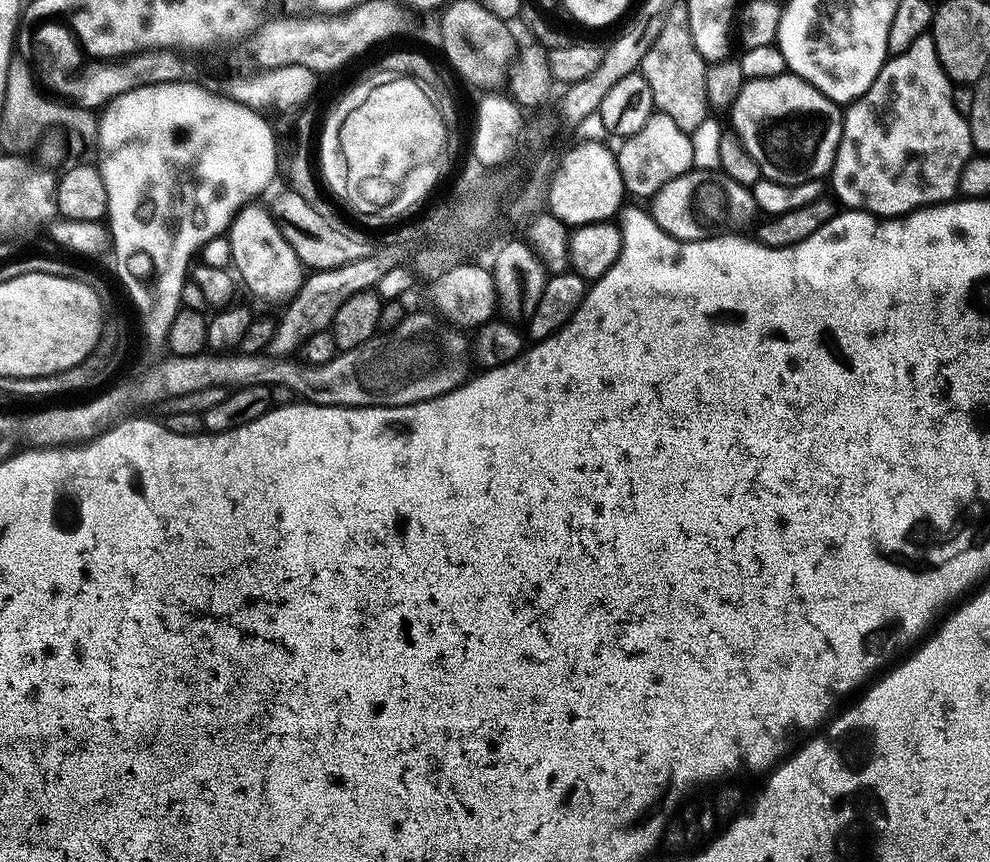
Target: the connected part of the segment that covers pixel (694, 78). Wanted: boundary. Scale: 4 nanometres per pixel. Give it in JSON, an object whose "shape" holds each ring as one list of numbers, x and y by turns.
{"shape":[[669,7,659,24,661,30,642,58,638,71,650,88,653,109,666,114,666,118,670,118,678,126,678,130,690,134,698,130,698,126,702,126,702,122,710,116,705,96,708,64,694,50,688,30,688,14,683,7]]}

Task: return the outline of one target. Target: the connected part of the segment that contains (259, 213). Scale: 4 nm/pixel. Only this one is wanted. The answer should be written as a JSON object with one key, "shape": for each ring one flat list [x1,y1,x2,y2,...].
{"shape":[[256,202,246,205,232,219,232,227,226,233,232,254,231,267,239,283,243,287,245,284,258,299,268,304,283,305,303,286,306,267,283,237,282,230,272,219,271,211,258,205]]}

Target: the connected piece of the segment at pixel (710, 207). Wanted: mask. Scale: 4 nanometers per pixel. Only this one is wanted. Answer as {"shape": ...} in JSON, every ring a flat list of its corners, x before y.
{"shape":[[693,170,674,178,651,197,650,204,654,222,666,234,679,240,708,240,711,236,739,233,748,223,753,223,752,215,758,212,751,191,719,170]]}

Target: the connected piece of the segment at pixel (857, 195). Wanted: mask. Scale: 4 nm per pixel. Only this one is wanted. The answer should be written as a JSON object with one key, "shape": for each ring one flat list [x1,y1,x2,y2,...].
{"shape":[[925,34,914,38,904,52,897,52,891,58,885,60,882,70,858,99,853,100,851,104,843,109,844,121,842,122,842,138,836,151,836,160,832,164,830,181,835,199,839,201,845,209,858,212,869,212,871,216,882,216,885,218,899,218,908,215,909,212,915,212,918,208,927,208,930,204,943,204,955,197,960,190,960,179,962,170,966,162,972,159,974,155,974,141,972,139,973,125,967,124,965,113,959,112,952,102,953,81,948,79,944,68,936,58,936,51,933,48,931,35]]}

